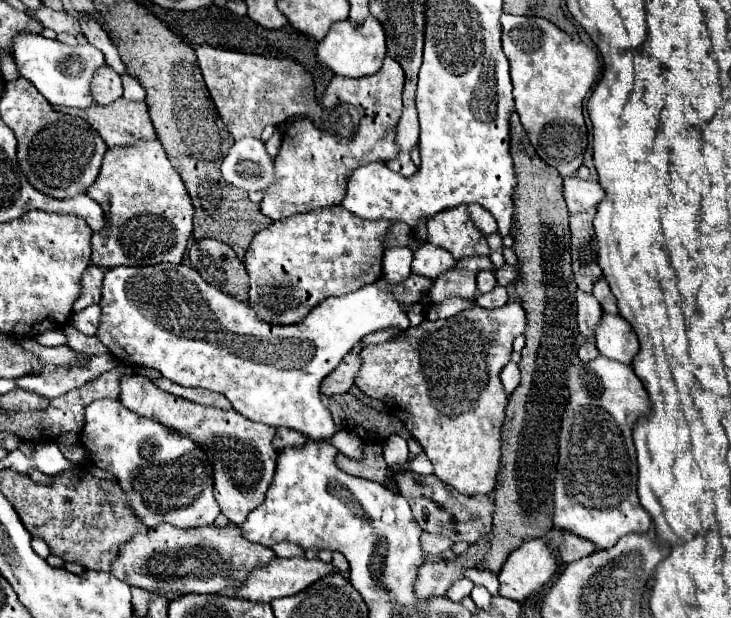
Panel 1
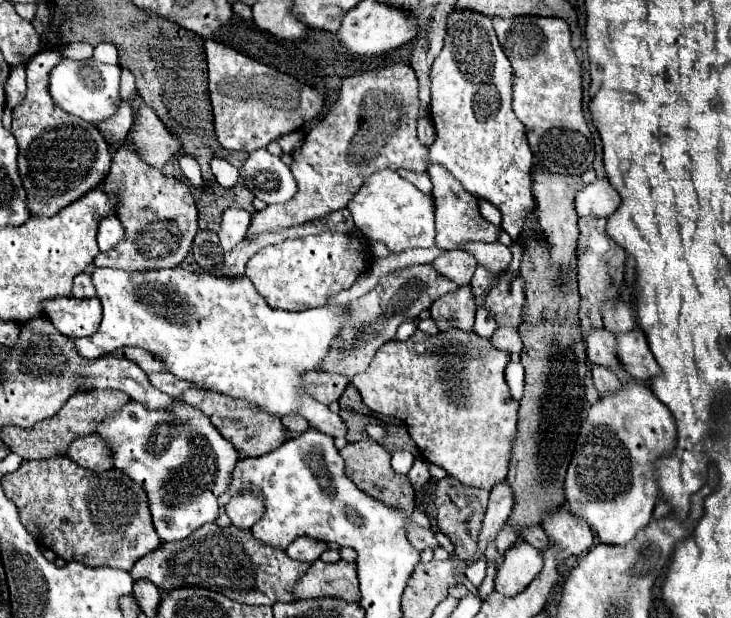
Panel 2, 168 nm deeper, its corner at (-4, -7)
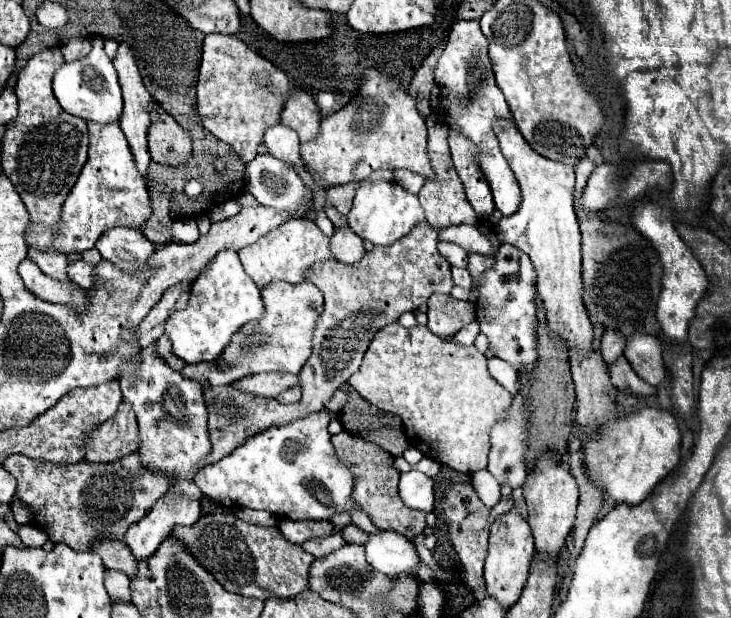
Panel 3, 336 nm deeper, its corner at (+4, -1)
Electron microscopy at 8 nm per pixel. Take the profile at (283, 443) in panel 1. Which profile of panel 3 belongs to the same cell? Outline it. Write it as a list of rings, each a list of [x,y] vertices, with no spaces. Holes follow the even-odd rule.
[[[296,385],[296,387],[292,387],[292,389],[286,389],[284,393],[280,393],[276,399],[278,399],[280,403],[296,403],[296,401],[300,401],[300,395],[302,395],[302,391],[300,391],[300,385]]]

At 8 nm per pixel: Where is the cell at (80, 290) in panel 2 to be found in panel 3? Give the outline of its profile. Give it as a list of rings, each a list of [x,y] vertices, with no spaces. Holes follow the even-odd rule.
[[[28,247],[28,257],[50,277],[58,279],[58,281],[68,281],[66,277],[66,267],[68,267],[68,259],[64,253],[56,253],[56,251],[40,251],[40,249],[32,249]]]

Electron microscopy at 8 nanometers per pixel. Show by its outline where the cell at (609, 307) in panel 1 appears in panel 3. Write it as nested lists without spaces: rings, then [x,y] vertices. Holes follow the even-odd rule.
[[[612,329],[604,331],[602,343],[600,343],[600,355],[602,355],[604,365],[606,365],[606,367],[614,365],[616,359],[618,359],[622,353],[624,353],[624,339],[622,339],[616,331],[612,331]]]

